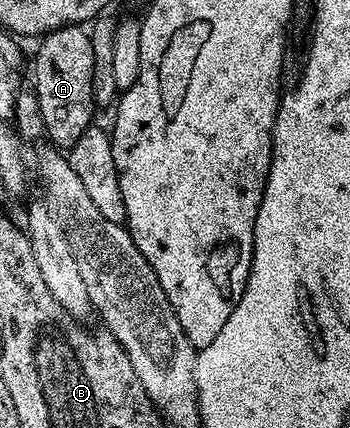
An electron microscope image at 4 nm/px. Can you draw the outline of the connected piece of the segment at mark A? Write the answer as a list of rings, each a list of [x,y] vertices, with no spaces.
[[[84,24],[64,25],[40,38],[37,58],[33,61],[33,81],[41,118],[45,124],[44,136],[50,137],[54,146],[68,151],[73,144],[94,124],[95,106],[93,104],[93,39],[90,30]]]

